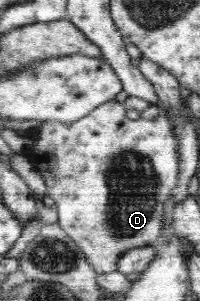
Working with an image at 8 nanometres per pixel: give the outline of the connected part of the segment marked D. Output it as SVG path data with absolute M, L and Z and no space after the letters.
M108 101L100 107L88 112L84 117L78 118L66 124L66 122L44 120L40 125L40 129L32 135L34 147L30 153L26 153L26 157L34 164L34 167L42 174L46 184L44 199L54 206L58 212L58 224L70 236L84 255L92 268L98 274L109 274L116 270L116 261L119 261L120 255L126 253L129 249L136 247L157 245L161 242L162 227L164 227L164 203L170 199L171 193L177 184L179 172L179 156L177 155L177 137L173 133L172 121L167 117L167 113L160 111L154 119L139 118L136 120L128 119L126 116L127 109L118 101Z

